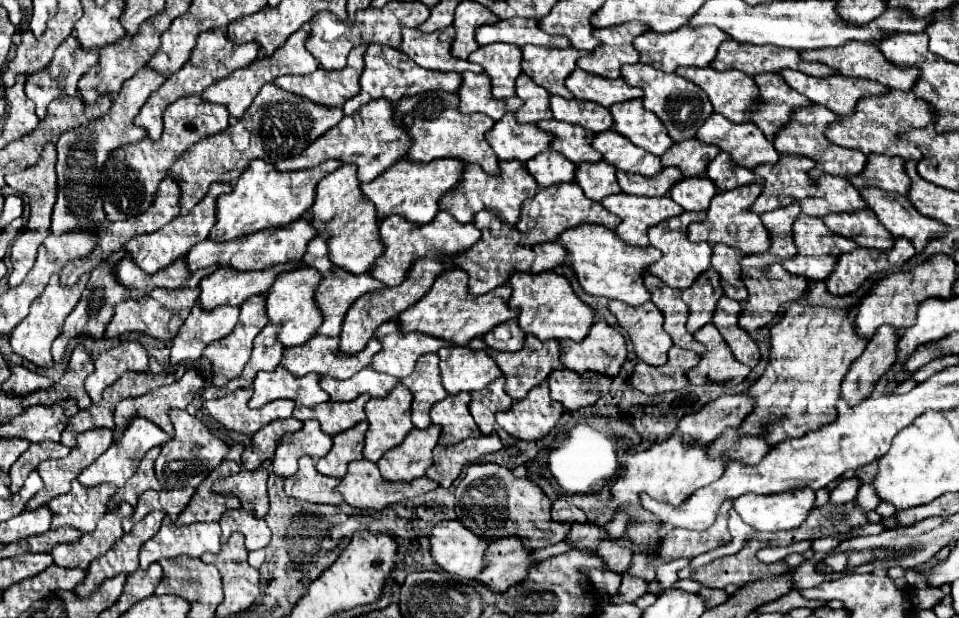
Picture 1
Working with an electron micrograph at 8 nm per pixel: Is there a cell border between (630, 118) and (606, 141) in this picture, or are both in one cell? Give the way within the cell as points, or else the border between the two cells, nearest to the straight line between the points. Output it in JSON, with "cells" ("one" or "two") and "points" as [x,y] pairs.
{"cells":"two","points":[[612,129],[616,130],[616,133],[628,138],[628,141],[631,141],[635,146],[639,146],[640,149],[645,149],[647,152],[661,157]]}

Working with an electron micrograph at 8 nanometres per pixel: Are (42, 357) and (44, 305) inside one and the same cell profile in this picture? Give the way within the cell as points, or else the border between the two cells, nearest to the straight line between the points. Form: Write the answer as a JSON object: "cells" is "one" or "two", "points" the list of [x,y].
{"cells":"one","points":[[41,331]]}

